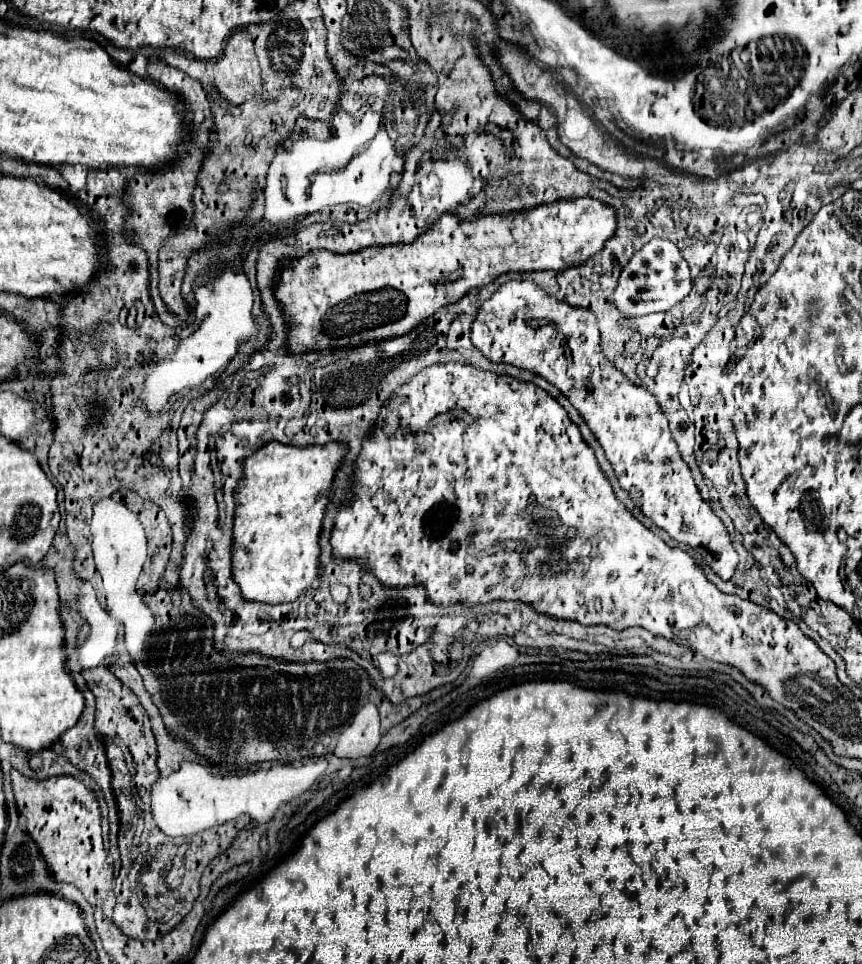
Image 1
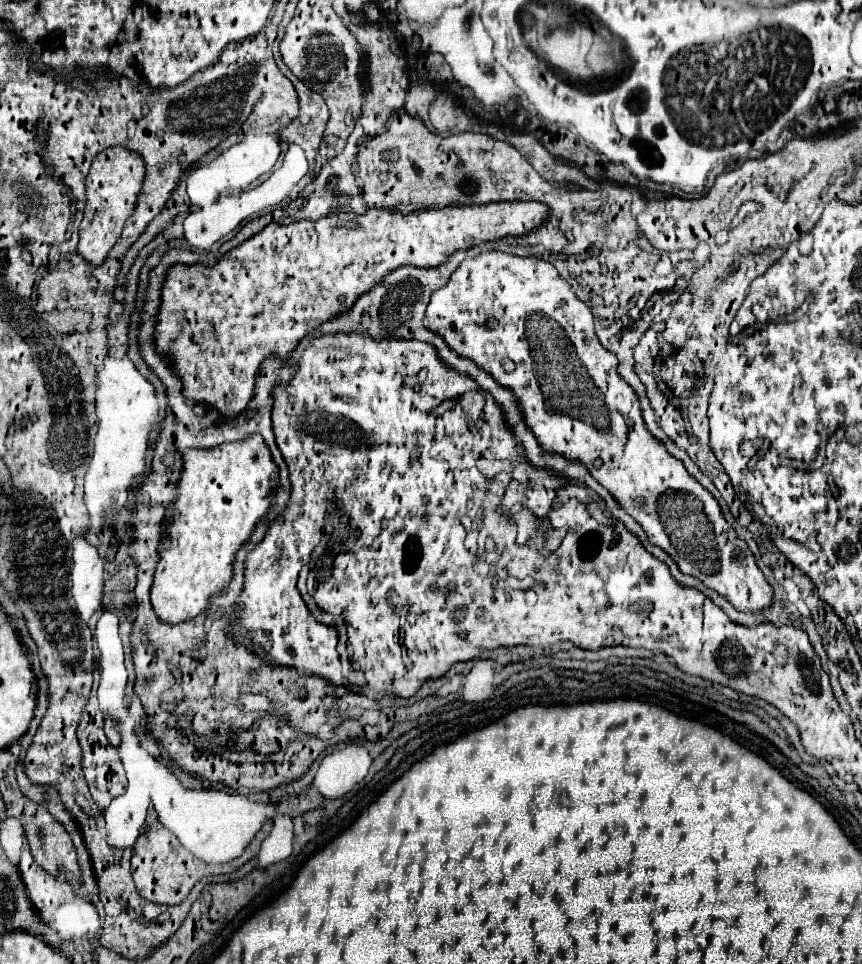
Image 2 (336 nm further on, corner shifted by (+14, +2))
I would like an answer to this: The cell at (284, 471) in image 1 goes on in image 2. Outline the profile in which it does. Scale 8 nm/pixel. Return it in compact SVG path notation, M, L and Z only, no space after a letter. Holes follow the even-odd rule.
M253 434L239 442L219 444L205 450L185 452L185 472L179 480L179 496L171 504L171 528L169 540L161 546L161 560L155 568L151 604L163 622L179 624L205 614L215 594L227 590L233 580L233 564L241 546L255 532L255 526L271 510L273 494L279 488L279 466L271 458L259 434Z

